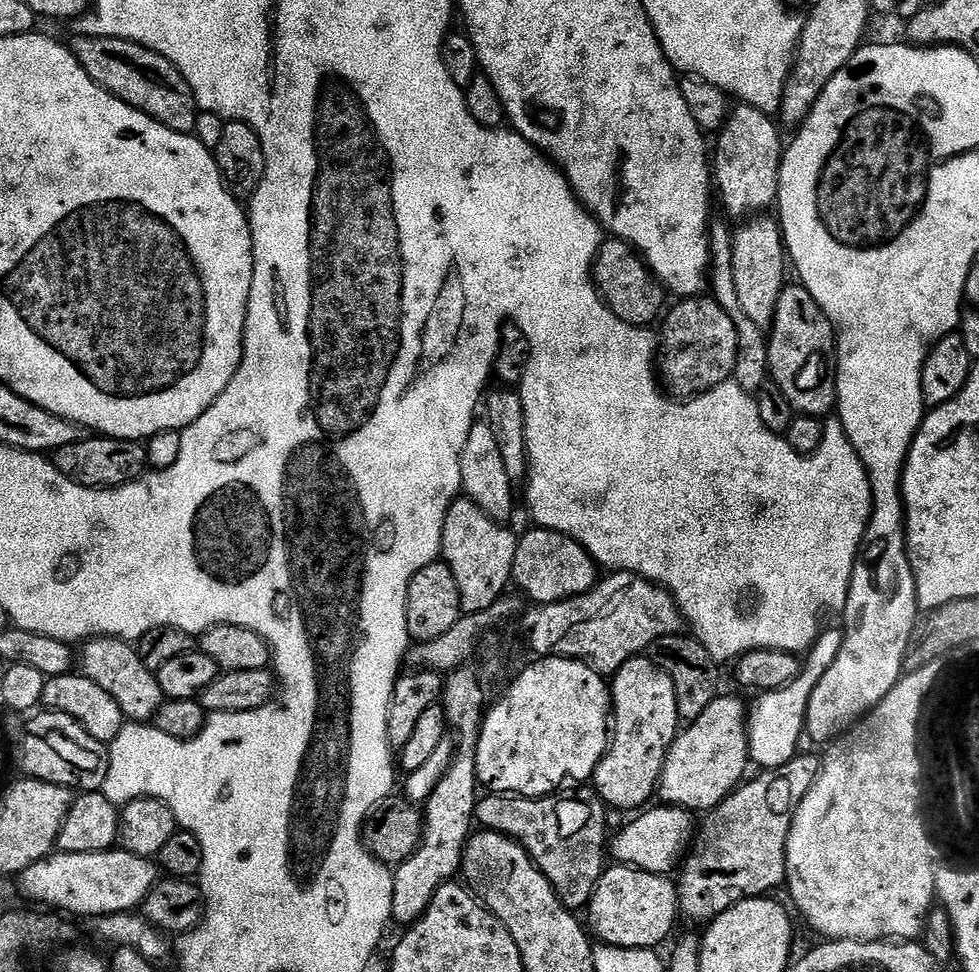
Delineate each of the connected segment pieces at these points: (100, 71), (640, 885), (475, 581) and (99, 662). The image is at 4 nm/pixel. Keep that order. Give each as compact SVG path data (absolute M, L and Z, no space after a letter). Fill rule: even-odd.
M77 35L75 39L70 44L74 58L78 58L82 70L86 70L102 90L170 130L195 133L198 109L194 94L186 78L182 78L180 71L162 54L122 38Z
M612 866L605 867L603 876L600 877L598 886L594 890L592 900L588 903L586 915L588 915L587 923L592 923L591 931L596 931L595 939L603 942L610 948L651 948L659 949L659 944L667 938L675 926L676 920L680 916L680 898L678 888L675 883L670 882L671 879L667 875L656 875L654 873L645 872L636 867L629 866Z
M461 498L447 505L440 556L458 581L460 607L465 613L490 610L509 591L518 536L508 527L507 523L490 519L482 506L470 499Z
M97 636L83 645L83 675L90 677L118 706L124 711L125 717L132 722L148 722L165 702L164 691L156 680L156 673L151 672L142 662L139 651L129 641L117 640L115 636Z

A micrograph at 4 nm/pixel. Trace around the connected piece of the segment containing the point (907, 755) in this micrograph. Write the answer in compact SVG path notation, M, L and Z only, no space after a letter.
M922 666L922 670L914 670L913 672L901 675L900 680L890 690L890 694L886 694L886 698L878 707L872 709L867 716L863 717L851 730L844 733L835 742L827 745L826 751L823 753L820 762L820 773L816 775L814 786L810 786L810 790L800 799L800 803L796 806L796 813L792 816L792 825L790 826L790 834L788 835L788 874L786 877L786 889L792 895L792 900L796 903L796 908L802 915L808 919L809 924L816 932L821 932L821 937L828 940L890 940L893 942L912 942L923 933L924 925L927 921L929 912L933 911L934 902L932 901L932 860L928 860L928 840L924 840L924 828L920 828L920 819L916 816L916 752L912 752L912 724L916 724L916 708L920 708L920 696L924 696L924 688L928 688L928 684L932 684L932 675L934 674L934 666Z

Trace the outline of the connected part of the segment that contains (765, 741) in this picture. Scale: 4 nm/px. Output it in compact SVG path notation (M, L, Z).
M825 629L819 638L809 648L805 655L798 678L786 688L777 691L761 693L755 706L751 707L748 718L748 753L749 759L762 770L785 765L795 757L800 748L798 744L803 739L808 717L810 694L815 686L834 664L844 641L843 631Z

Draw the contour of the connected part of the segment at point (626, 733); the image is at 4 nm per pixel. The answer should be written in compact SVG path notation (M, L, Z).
M644 654L626 661L615 672L610 680L610 691L614 727L608 751L596 768L594 788L609 809L640 810L651 796L657 795L666 754L682 728L682 713L676 701L674 682Z

